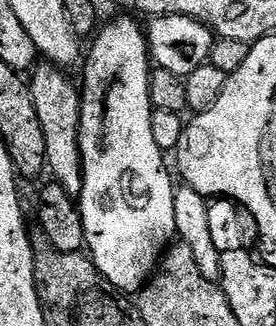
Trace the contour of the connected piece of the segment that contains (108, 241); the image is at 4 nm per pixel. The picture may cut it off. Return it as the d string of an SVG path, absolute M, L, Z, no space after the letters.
M121 16L114 22L109 22L96 31L92 39L93 47L88 47L87 57L84 59L85 66L85 87L80 87L81 96L81 123L79 124L79 144L81 145L81 175L83 176L83 188L79 205L81 207L81 219L85 229L85 244L88 257L92 258L95 268L107 279L117 290L126 296L133 296L140 291L141 287L153 277L164 253L169 249L177 233L175 224L175 183L173 178L165 171L166 155L155 144L155 135L151 132L151 116L153 115L153 101L149 91L149 80L151 77L151 59L149 56L149 40L146 31L136 22L138 19L133 16Z

